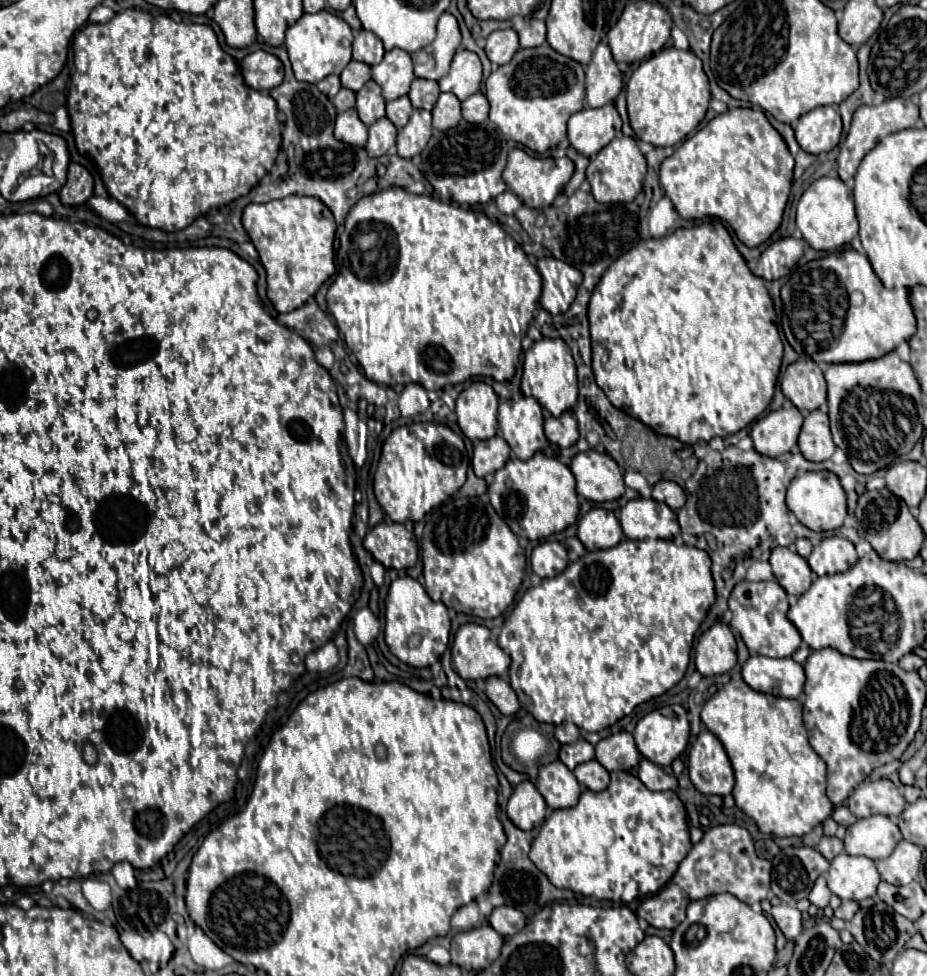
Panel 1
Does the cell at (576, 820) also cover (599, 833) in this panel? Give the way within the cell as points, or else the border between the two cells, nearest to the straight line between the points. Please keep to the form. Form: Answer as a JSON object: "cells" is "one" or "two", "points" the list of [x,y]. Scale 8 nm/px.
{"cells":"one","points":[[578,816],[582,823]]}

